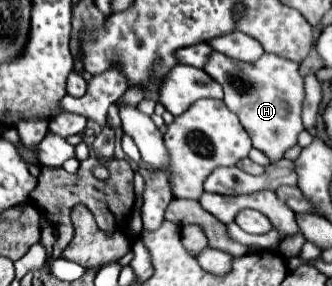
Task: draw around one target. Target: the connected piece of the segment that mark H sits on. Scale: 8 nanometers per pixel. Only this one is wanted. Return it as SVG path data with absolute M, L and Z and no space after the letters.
M213 53L205 71L223 85L225 105L241 119L249 133L253 147L269 157L271 163L283 159L285 151L297 143L297 135L303 131L301 107L303 107L303 77L299 75L295 61L265 53L255 63L233 61L221 53Z

